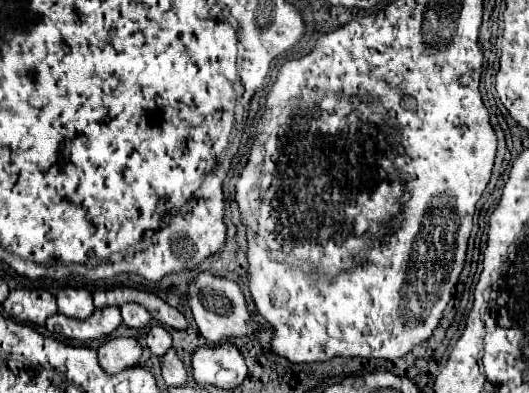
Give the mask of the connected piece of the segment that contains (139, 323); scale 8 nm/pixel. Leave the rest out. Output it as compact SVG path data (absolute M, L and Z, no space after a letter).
M135 302L123 304L121 316L123 316L123 324L127 324L129 328L137 328L137 330L145 328L151 322L151 314L141 304L135 304Z

